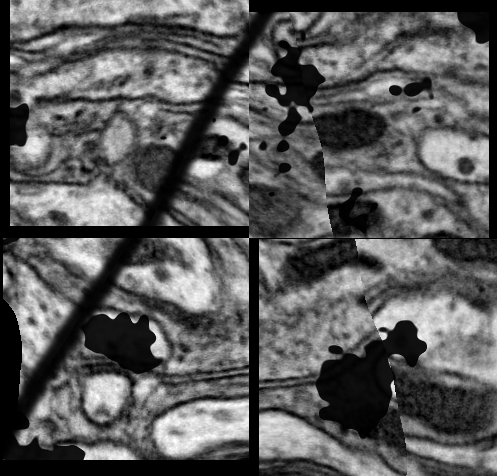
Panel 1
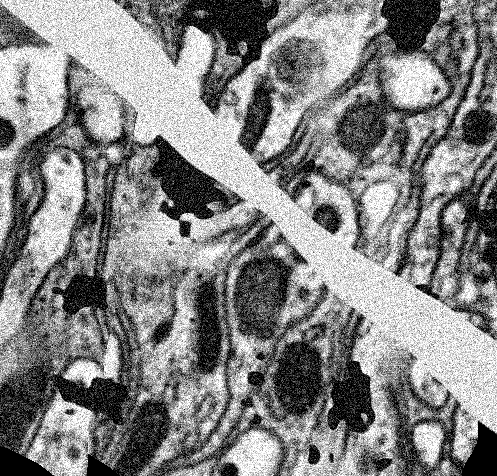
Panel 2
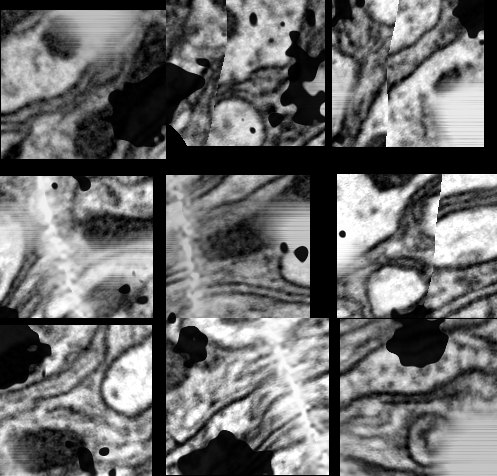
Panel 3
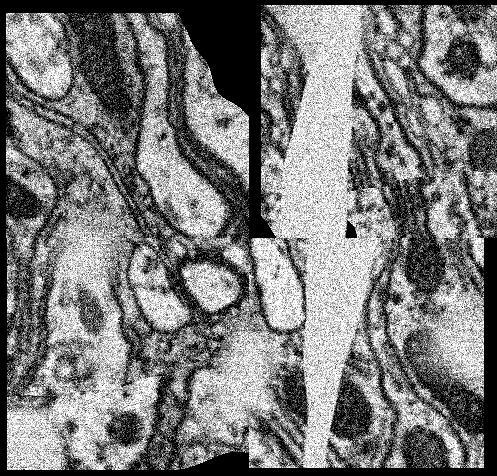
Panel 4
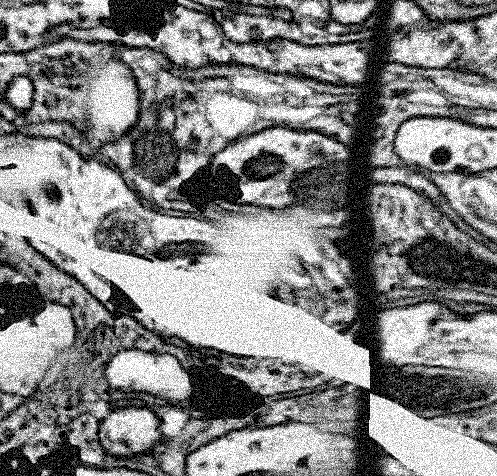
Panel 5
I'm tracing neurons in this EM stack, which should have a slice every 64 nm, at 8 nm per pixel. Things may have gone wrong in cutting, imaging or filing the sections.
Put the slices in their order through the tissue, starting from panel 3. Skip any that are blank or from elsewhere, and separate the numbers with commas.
3, 4, 1, 5, 2

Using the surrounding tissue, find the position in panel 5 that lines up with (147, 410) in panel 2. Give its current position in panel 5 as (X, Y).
(421, 267)

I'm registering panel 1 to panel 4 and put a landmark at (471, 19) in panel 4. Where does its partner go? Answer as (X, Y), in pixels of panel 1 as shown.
(241, 173)

